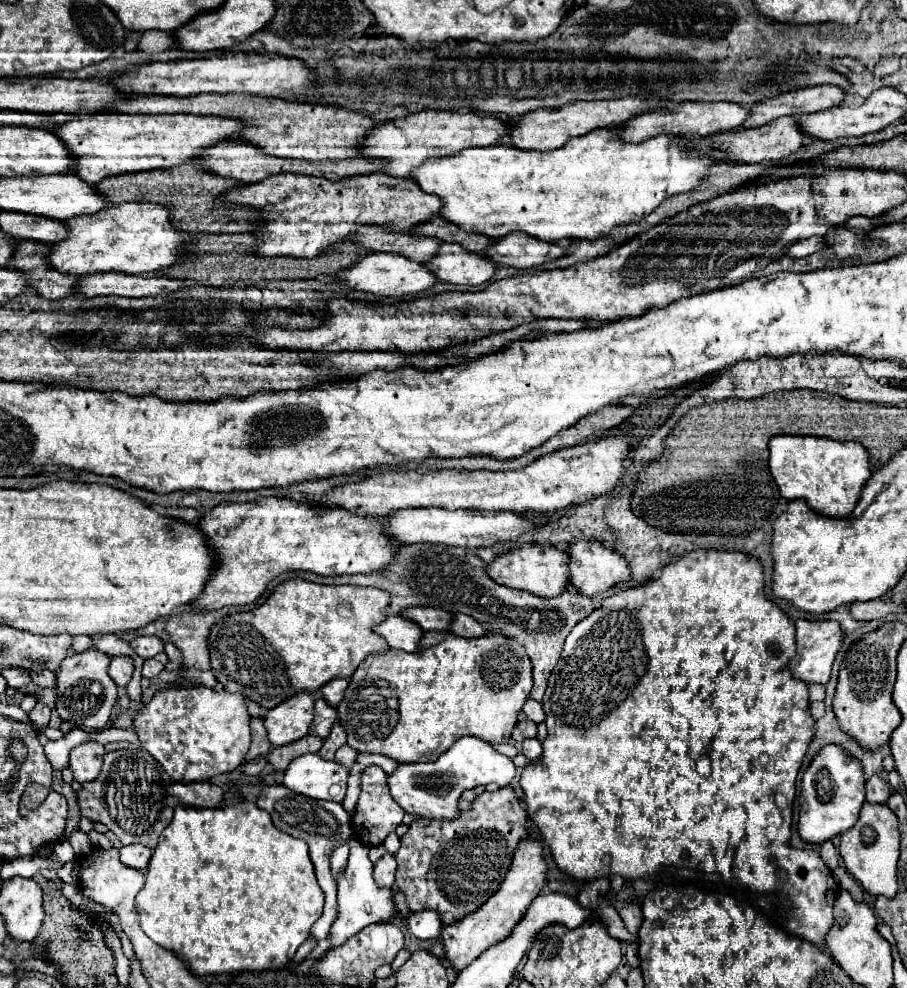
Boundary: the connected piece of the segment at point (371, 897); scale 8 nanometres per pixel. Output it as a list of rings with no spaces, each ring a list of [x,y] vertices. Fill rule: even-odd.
[[[351,838],[349,844],[349,864],[347,870],[341,878],[341,882],[337,882],[337,892],[339,892],[339,920],[333,924],[331,928],[331,948],[343,944],[347,938],[351,938],[353,934],[357,934],[361,928],[381,922],[381,920],[389,920],[391,916],[397,916],[397,906],[391,898],[391,890],[389,888],[379,888],[373,880],[373,864],[367,858],[369,848],[363,848],[363,844],[359,844],[355,838]]]

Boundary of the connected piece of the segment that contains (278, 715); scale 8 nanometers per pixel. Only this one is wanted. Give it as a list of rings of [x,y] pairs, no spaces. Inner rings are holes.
[[[303,692],[303,696],[293,696],[283,704],[271,708],[265,714],[265,728],[269,742],[273,746],[285,746],[307,736],[313,720],[313,702],[315,694]]]

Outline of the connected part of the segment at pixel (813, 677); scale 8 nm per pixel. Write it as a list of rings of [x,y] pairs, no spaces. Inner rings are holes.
[[[795,622],[797,652],[791,660],[791,674],[805,684],[827,684],[843,632],[837,622]]]

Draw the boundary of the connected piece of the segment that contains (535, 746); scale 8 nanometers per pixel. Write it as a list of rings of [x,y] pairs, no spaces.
[[[529,738],[529,740],[525,740],[525,742],[523,742],[521,752],[527,756],[527,760],[529,760],[529,762],[533,762],[535,758],[539,758],[539,756],[541,756],[541,742],[539,742],[537,738]]]

